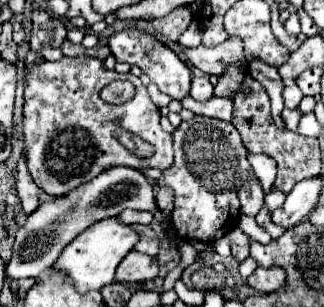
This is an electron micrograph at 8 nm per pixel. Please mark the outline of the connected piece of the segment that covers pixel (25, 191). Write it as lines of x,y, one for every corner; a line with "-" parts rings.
24,155
19,159
19,165
17,165
17,195
19,195
21,205
23,205
23,211
25,211
27,215
35,213
35,211
37,211
35,207
39,207
39,205
43,205
43,203
47,203
47,201
53,201
51,195
47,195
45,191
41,191
41,189
33,183
33,179
31,179
31,175
29,175
27,169

